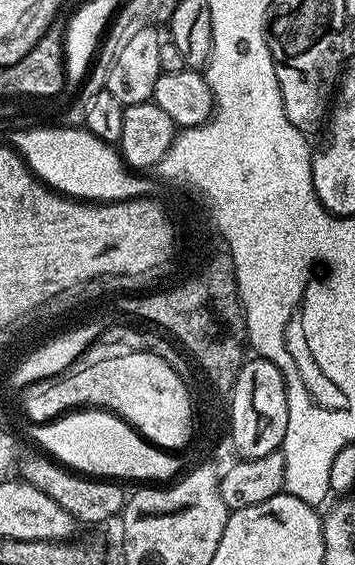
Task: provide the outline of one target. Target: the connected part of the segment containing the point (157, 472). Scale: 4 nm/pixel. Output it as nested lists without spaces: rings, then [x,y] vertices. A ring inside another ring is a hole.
[[[81,408],[51,422],[38,423],[31,430],[44,453],[64,467],[87,476],[163,484],[176,479],[186,467],[184,455],[152,445],[111,411]]]

